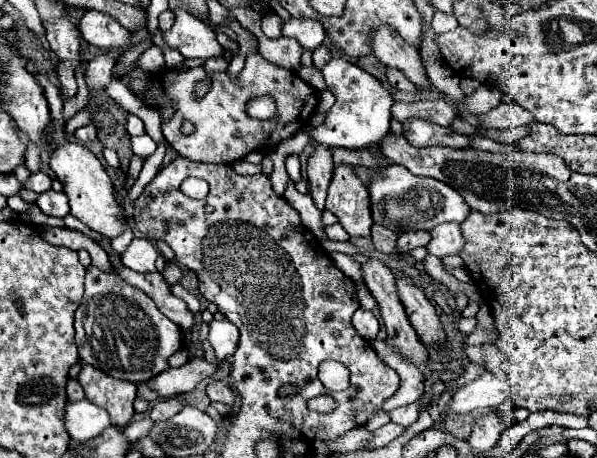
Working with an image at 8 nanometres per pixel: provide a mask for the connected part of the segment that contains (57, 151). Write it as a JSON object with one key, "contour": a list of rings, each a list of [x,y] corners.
{"contour":[[[31,70],[31,74],[43,86],[45,98],[49,102],[49,110],[51,110],[51,118],[53,118],[53,128],[51,128],[51,148],[53,148],[53,154],[51,154],[51,170],[57,174],[57,178],[63,184],[63,192],[69,198],[71,214],[75,218],[79,218],[91,230],[107,236],[109,240],[121,236],[123,230],[125,230],[127,218],[123,216],[123,206],[119,204],[119,196],[115,192],[115,186],[113,186],[109,174],[105,172],[105,168],[101,166],[101,162],[97,160],[95,154],[91,154],[85,146],[75,144],[75,142],[69,142],[65,138],[65,132],[63,132],[63,116],[61,116],[63,98],[61,98],[59,88],[55,84],[51,84],[47,76],[43,76],[43,74],[35,72],[35,70]]]}

